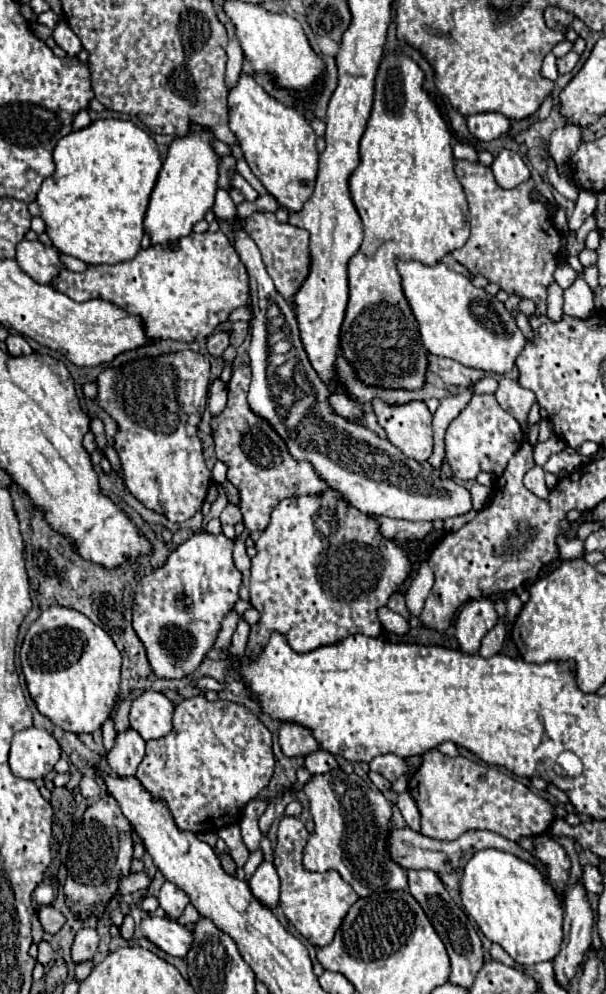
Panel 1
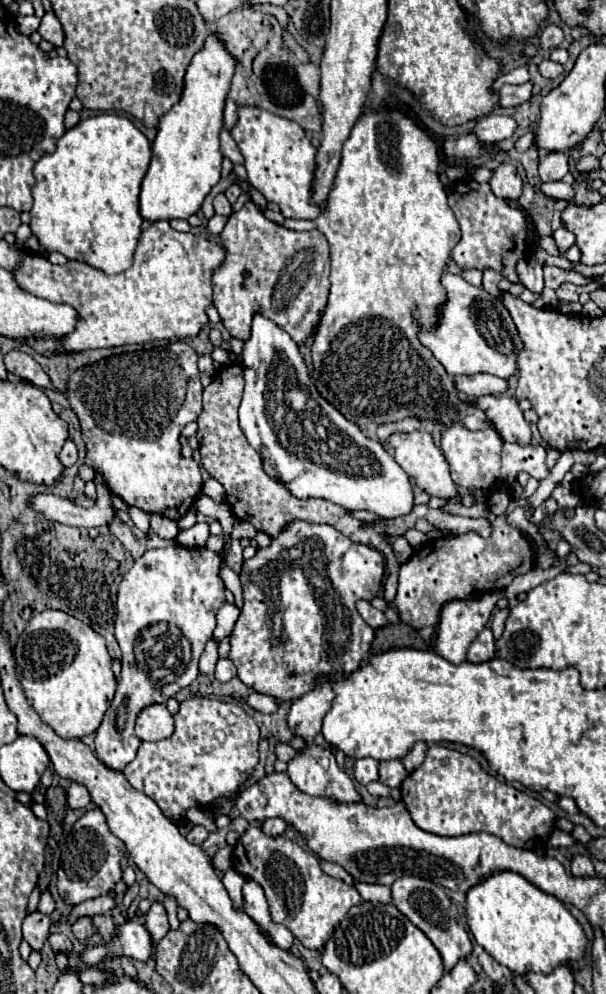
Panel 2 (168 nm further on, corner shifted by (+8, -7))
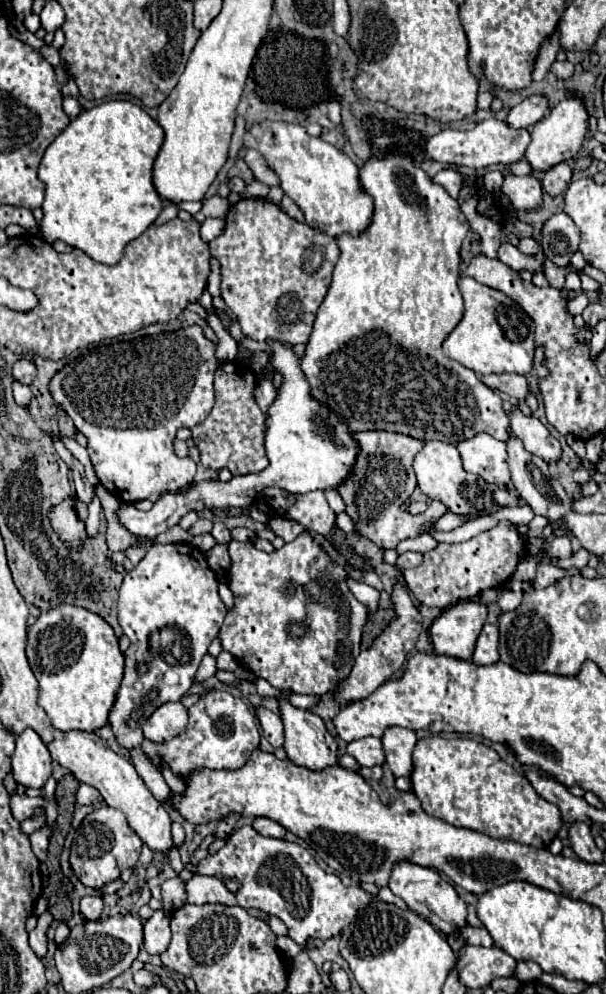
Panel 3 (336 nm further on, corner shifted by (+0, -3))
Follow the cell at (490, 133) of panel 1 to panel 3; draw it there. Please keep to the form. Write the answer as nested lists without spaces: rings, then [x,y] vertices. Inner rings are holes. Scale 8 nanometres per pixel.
[[[531,95],[521,105],[513,107],[503,121],[511,129],[527,129],[527,127],[535,125],[539,119],[543,119],[545,113],[547,113],[547,101],[545,101],[545,97]]]

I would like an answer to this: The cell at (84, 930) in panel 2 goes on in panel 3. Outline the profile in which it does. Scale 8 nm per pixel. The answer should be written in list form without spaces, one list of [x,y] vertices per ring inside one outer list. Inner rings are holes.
[[[85,895],[81,899],[81,915],[87,919],[87,921],[97,921],[101,917],[101,911],[103,911],[103,899],[101,897],[95,897],[95,895]]]

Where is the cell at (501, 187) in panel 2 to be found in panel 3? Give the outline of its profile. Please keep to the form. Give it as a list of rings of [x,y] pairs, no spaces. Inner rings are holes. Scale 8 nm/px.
[[[507,175],[501,185],[501,191],[511,199],[517,211],[537,209],[541,205],[541,183],[537,177]]]

